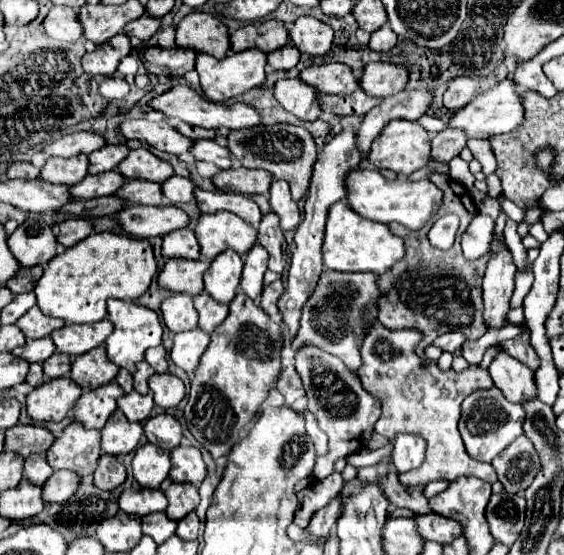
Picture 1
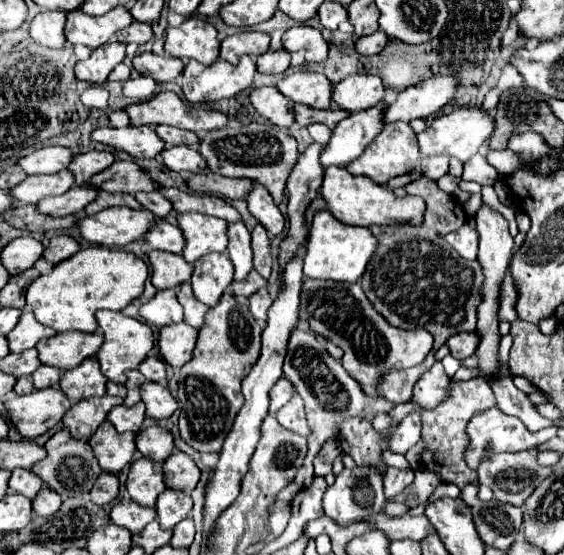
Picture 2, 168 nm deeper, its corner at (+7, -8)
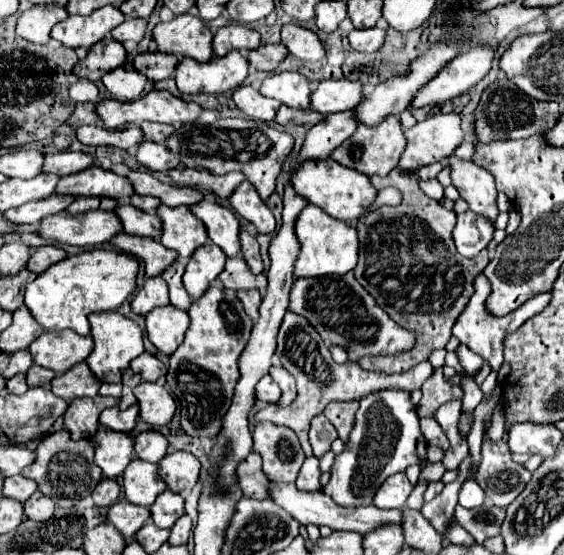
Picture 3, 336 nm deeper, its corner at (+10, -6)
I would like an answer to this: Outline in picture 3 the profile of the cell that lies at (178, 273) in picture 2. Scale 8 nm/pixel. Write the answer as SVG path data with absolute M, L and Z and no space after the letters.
M118 233L116 237L110 239L110 245L122 249L124 253L130 253L130 255L142 259L146 265L144 269L146 269L148 277L160 275L178 257L176 253L172 253L172 249L164 247L162 243L158 243L154 239L132 237L128 233Z

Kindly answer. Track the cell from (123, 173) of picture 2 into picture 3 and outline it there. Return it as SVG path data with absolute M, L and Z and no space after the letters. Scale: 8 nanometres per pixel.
M102 167L84 169L72 177L60 177L56 185L58 195L92 195L92 197L112 197L118 201L128 201L134 193L128 179L106 171Z

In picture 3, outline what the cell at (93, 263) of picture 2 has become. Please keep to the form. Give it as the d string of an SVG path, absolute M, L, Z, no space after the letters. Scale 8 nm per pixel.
M94 249L84 251L72 257L62 259L60 263L48 267L44 273L40 273L28 287L26 287L26 307L30 309L32 317L46 329L46 331L64 331L72 329L78 335L88 335L88 315L92 311L114 311L118 309L136 289L136 275L138 275L138 259L132 255L126 255L118 249Z

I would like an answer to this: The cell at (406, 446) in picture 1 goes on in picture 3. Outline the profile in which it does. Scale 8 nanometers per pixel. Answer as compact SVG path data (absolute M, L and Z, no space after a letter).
M396 473L388 477L382 487L374 495L374 505L378 509L402 509L406 505L408 495L412 493L412 485L406 473Z

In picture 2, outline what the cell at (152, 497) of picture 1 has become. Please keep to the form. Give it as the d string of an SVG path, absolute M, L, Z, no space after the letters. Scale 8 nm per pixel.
M121 501L111 509L111 521L131 533L143 531L143 527L153 519L157 519L157 511L153 507L141 507L135 501Z

